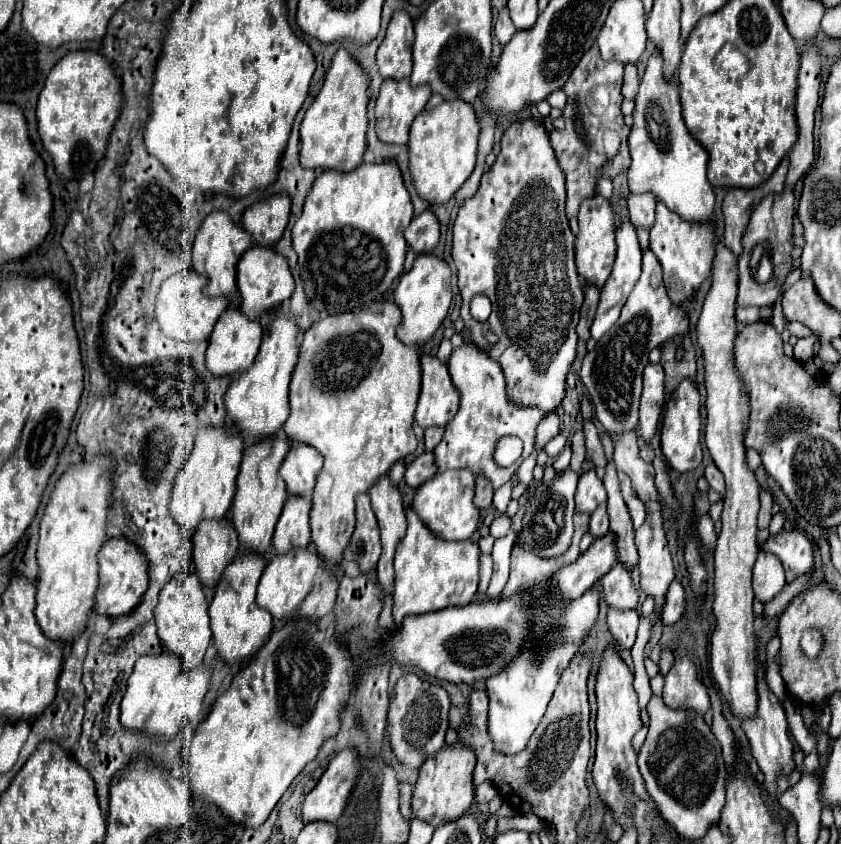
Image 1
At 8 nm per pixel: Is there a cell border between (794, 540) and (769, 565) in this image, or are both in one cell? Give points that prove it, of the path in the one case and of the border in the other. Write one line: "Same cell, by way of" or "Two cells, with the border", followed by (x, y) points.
Two cells, with the border (760, 550), (766, 551), (767, 553), (772, 553), (773, 555), (776, 555), (778, 557), (778, 560), (782, 563), (784, 569), (786, 584)

